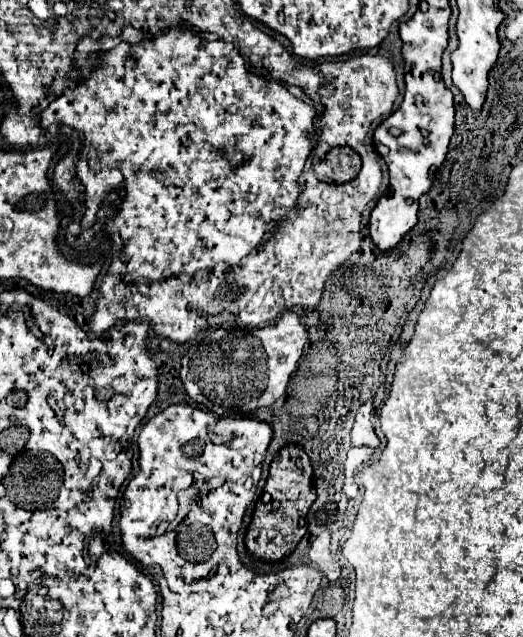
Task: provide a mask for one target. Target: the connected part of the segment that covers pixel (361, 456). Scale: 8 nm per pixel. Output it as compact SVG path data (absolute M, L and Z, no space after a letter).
M363 446L351 448L351 450L347 452L347 462L345 462L345 492L347 492L347 496L351 496L351 498L357 496L355 474L361 470L361 466L363 466L367 460L373 458L373 454L375 454L375 450L373 450L373 448L367 448L367 446L365 446L365 448L363 448Z

